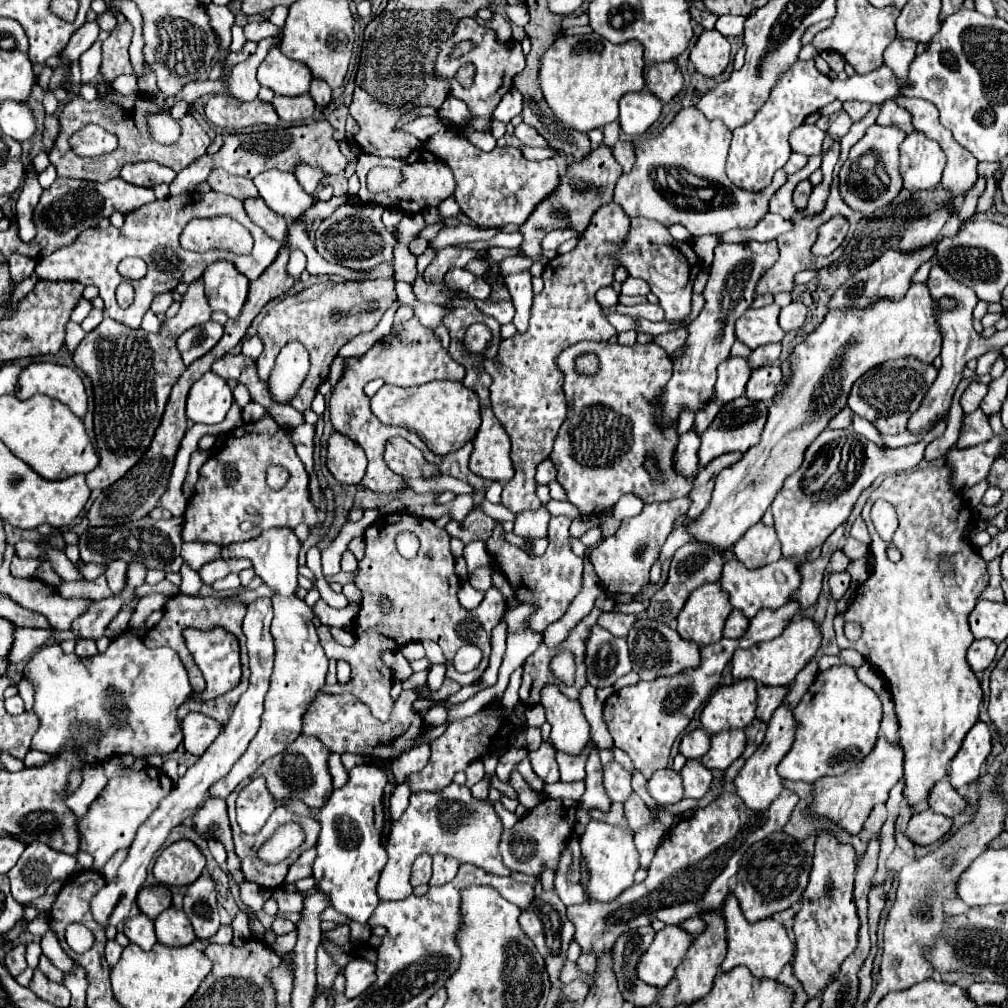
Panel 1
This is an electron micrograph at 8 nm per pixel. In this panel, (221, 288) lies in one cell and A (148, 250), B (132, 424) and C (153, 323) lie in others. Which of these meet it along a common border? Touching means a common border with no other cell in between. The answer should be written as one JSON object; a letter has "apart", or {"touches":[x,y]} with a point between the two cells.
{"A":{"touches":[228,262]},"B":{"touches":[205,295]},"C":"apart"}

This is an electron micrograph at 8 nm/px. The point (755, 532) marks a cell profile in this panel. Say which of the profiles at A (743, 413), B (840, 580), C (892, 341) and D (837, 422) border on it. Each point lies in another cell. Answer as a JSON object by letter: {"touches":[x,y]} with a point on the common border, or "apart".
{"A":"apart","B":"apart","C":{"touches":[744,533]},"D":"apart"}

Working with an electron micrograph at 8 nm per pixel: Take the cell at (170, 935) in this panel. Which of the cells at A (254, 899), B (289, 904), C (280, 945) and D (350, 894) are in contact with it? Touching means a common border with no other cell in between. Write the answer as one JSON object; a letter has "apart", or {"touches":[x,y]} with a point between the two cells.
{"A":"apart","B":"apart","C":"apart","D":"apart"}

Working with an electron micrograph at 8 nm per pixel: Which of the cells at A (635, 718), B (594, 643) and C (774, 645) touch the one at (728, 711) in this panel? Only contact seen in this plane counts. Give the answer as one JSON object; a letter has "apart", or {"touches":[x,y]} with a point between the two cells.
{"A":{"touches":[708,697]},"B":"apart","C":{"touches":[746,678]}}

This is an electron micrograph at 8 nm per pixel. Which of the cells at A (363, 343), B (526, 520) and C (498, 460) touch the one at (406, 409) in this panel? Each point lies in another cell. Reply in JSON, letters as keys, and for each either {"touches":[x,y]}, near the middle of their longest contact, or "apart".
{"A":"apart","B":"apart","C":{"touches":[479,427]}}

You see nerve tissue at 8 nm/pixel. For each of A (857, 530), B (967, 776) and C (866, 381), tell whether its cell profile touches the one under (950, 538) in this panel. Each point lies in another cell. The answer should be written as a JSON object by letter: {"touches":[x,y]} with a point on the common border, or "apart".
{"A":{"touches":[866,528]},"B":{"touches":[960,747]},"C":"apart"}

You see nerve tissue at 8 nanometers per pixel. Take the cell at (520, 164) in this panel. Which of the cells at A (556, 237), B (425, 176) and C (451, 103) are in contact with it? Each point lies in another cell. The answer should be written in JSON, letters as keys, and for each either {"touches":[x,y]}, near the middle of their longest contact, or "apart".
{"A":"apart","B":{"touches":[446,164]},"C":{"touches":[453,126]}}

